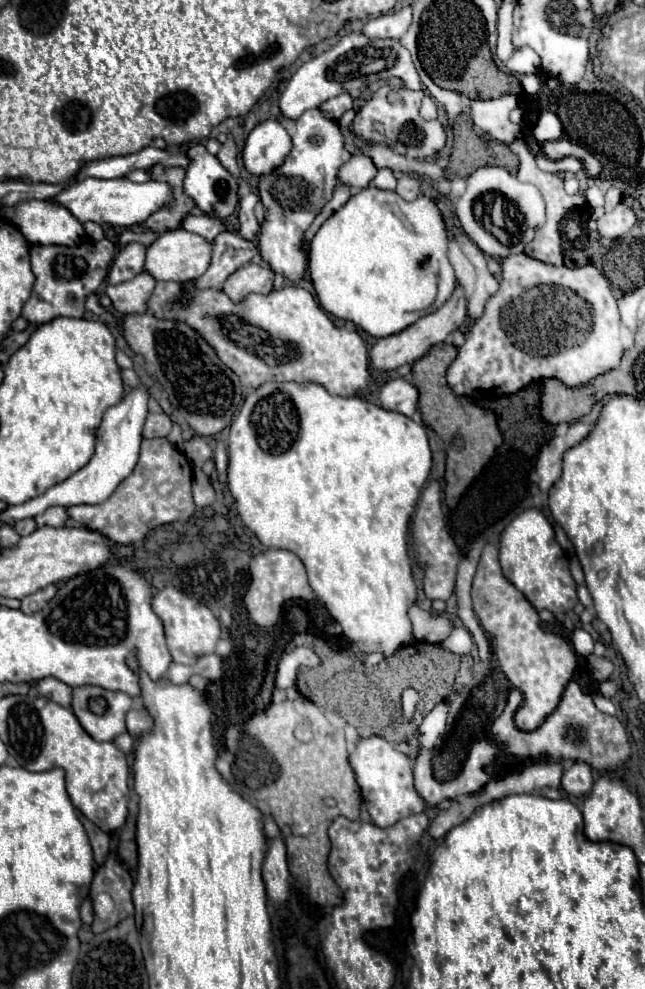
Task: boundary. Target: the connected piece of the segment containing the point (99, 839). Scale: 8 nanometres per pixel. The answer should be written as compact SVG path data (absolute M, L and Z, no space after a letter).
M83 814L79 818L81 818L81 824L83 824L83 828L85 828L87 836L89 836L91 846L93 846L95 862L103 864L105 858L107 858L107 852L109 852L109 836L99 826L95 826L91 820L87 820Z

